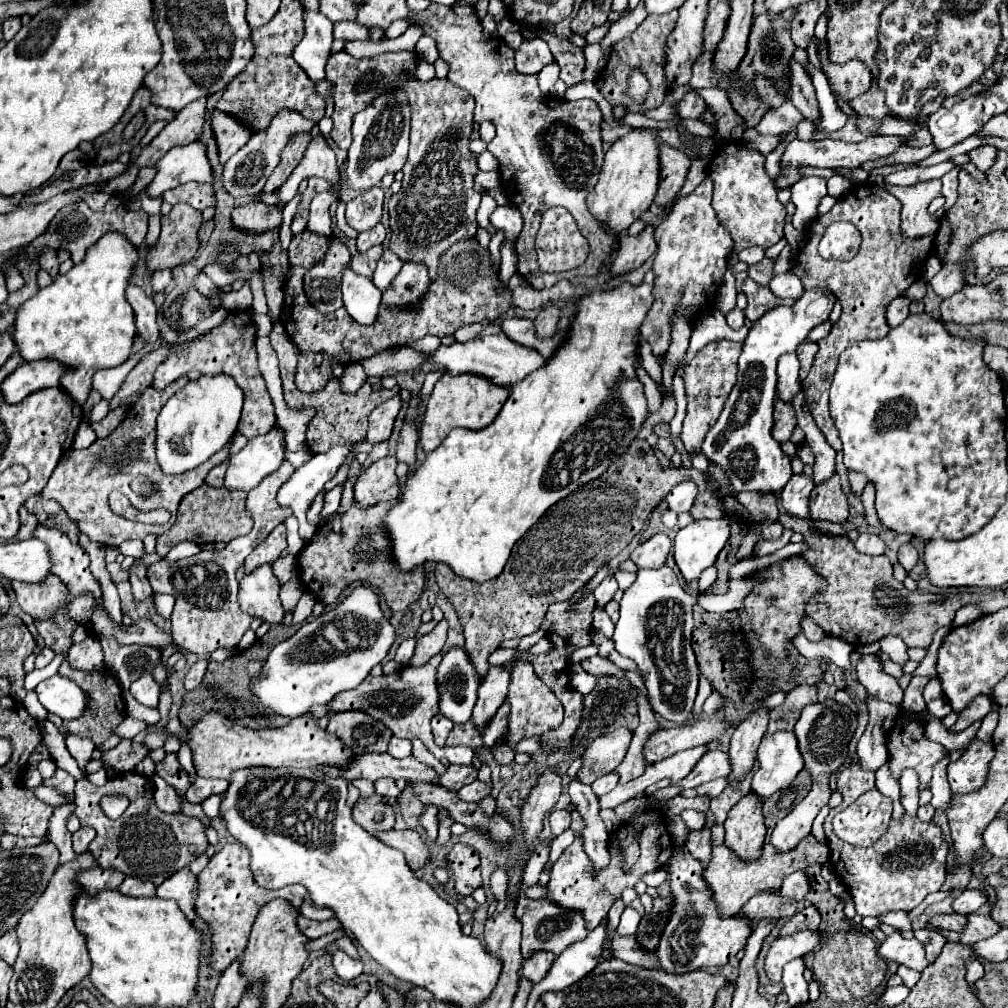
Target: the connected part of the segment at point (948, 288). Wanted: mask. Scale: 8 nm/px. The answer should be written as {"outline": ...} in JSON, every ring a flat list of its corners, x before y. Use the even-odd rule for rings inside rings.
{"outline":[[944,265,932,279,930,285,934,289,936,295,940,297,950,297,956,291,960,291,960,287,964,287,964,275,962,275,962,267,960,265]]}

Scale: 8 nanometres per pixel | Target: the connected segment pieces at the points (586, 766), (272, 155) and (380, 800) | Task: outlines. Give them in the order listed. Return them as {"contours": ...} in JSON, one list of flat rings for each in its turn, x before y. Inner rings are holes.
{"contours":[[[626,727,596,737,582,755,582,767,578,771,580,781,592,785,600,775,614,771,624,759,630,739,632,739,632,731]],[[282,109,276,113,276,117,270,121,270,125,262,131,256,131,250,141,236,153,232,155,226,165,224,165,224,187,226,191,232,195,232,197,244,197,244,195,254,195,258,193,266,179,270,177,270,173,276,169,276,165,280,163,280,153,282,149,288,145,288,141,294,137,294,135,300,135,300,133,310,133,314,127,314,121,302,117,298,111,292,111,292,109]],[[372,795,372,797,360,797,354,811,354,821,358,825,362,825,366,831,376,833,380,829,388,829,394,827,394,811,392,807,384,801,384,797,380,795],[382,813,382,821,376,823,374,815]]]}

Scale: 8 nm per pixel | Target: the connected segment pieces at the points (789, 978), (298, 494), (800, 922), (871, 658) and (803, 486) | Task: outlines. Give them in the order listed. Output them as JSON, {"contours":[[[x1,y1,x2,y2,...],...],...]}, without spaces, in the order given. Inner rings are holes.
{"contours":[[[794,959,792,963,788,963,784,967,784,975,782,975,782,985,784,985,784,993,788,995,788,1003,792,1007,804,1005,808,1003,808,983,802,977,804,971,804,961,802,959]],[[334,447,328,453,318,453,310,461,306,461,302,467,294,469,290,479,278,489,278,503,280,507,292,509,292,515,300,521,300,535,302,539,308,539,314,533,314,527,308,525,306,513,316,497,316,493,324,487,326,481,330,481,338,467,344,463,344,457,348,455,348,447]],[[810,905,804,911,796,913,792,919,788,919,780,929,780,935,792,935,800,929,818,929,818,925,820,925,820,913,814,905]],[[862,655,856,665,856,677,872,697,894,705,902,703,902,689,898,681,884,671,878,655]],[[806,473,792,475,788,485,780,493,786,513,802,517,802,519,808,519,808,513,810,513,808,501,810,501,812,489,814,489,814,481]]]}

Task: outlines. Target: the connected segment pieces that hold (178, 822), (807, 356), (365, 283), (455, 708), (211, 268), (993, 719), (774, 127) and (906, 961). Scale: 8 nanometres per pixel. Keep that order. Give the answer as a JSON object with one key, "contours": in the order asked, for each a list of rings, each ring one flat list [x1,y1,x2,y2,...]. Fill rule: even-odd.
{"contours":[[[118,773,116,777,112,777,104,787,96,787,92,785,88,779,76,781,76,817,80,819,80,825,90,825,96,829,96,837,90,843,90,851,96,857,100,867,106,869,118,869,124,871,124,875,130,877,138,877,138,879,146,879,152,881,156,887,166,881,174,871,180,871,184,867,188,867,192,861,196,861,200,855,204,855,206,851,206,837,204,837,204,825,198,817,188,817,184,813,164,813,156,807,154,803,154,785,148,777,140,775,140,773],[106,795,126,795,130,805,128,809,122,813,120,819,110,819,106,817,106,813,100,809,100,799],[190,847,196,847,196,853,190,853]],[[810,341,800,343,800,347,798,347,798,351,796,351,796,355,798,355,798,359,800,359,800,379,806,379,810,367,812,367,812,363,814,363,816,353,818,353,818,345,816,345,816,343,810,343]],[[352,267,342,269,342,295,344,305,352,319,362,325,372,325,378,315,378,305,382,299,382,291,368,277,360,277,352,271]],[[452,645,442,655,436,681,440,693,440,713,454,723,468,721,478,697,480,675,462,647]],[[214,263,206,265,206,267,202,269,202,273,206,273,218,287,224,287,224,285,230,285,230,283,232,283,232,275,228,275,222,267,216,267]],[[999,707,991,711,982,720,981,726,976,734,976,737,979,740,982,740,984,742,991,741,994,730,996,729,997,724,998,724,998,717,999,717,998,711,999,711]],[[786,101,782,107,768,111,762,121,754,127,762,135,780,135,780,133,790,133,796,129,796,123,802,119,800,111,792,107,790,101]],[[898,931,886,937,886,941,880,945,880,955,916,971,922,971,926,965,930,965,924,957,924,945,912,935,902,935]]]}

